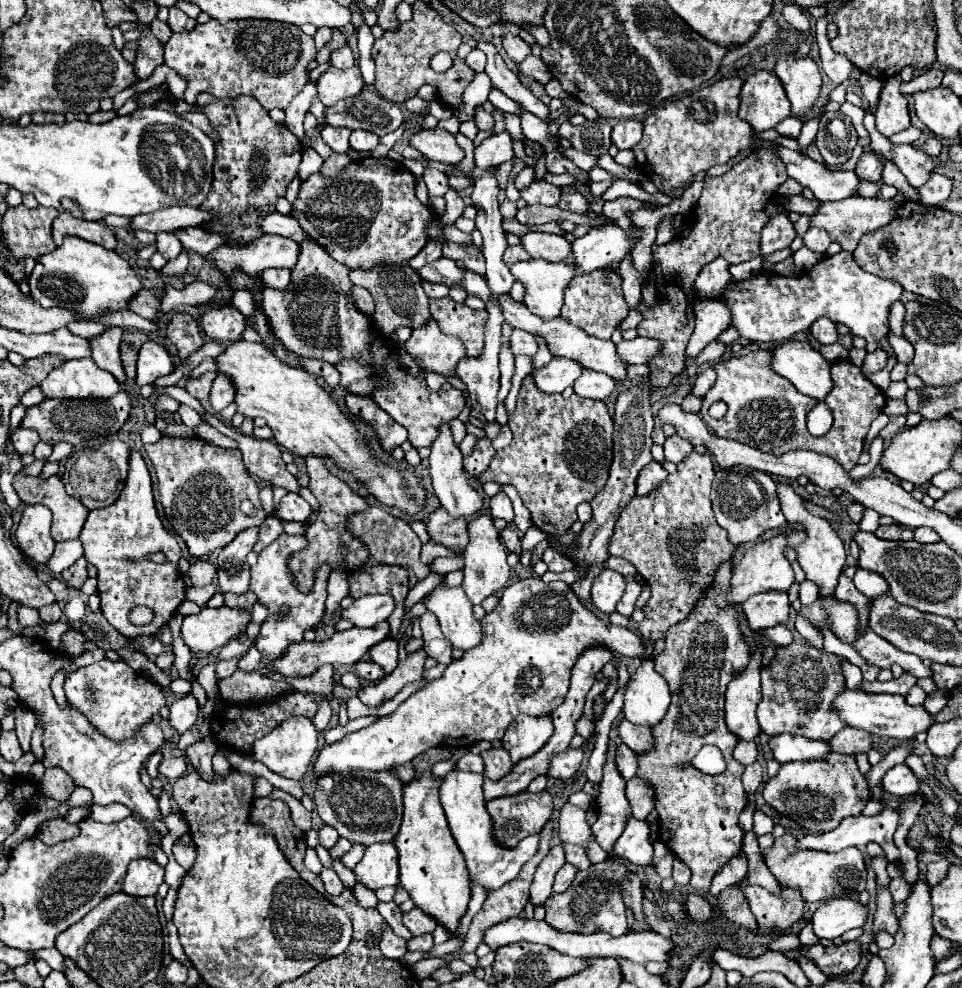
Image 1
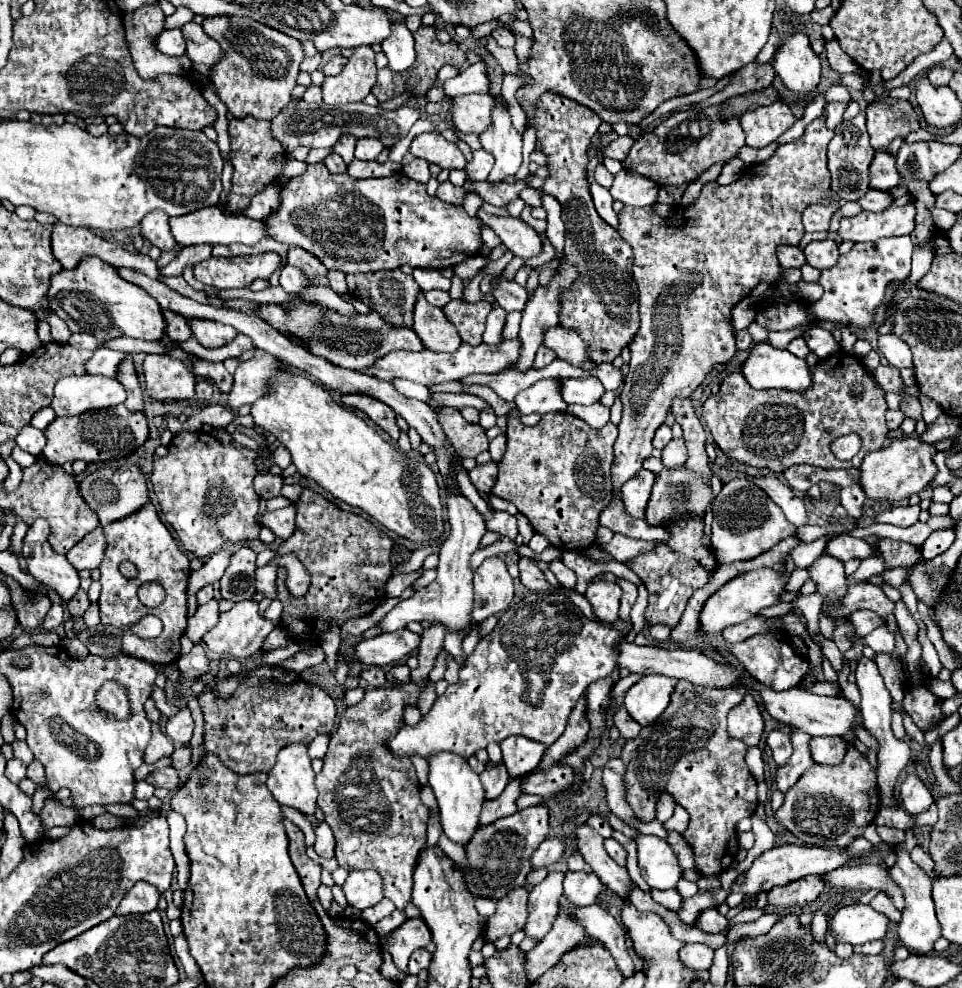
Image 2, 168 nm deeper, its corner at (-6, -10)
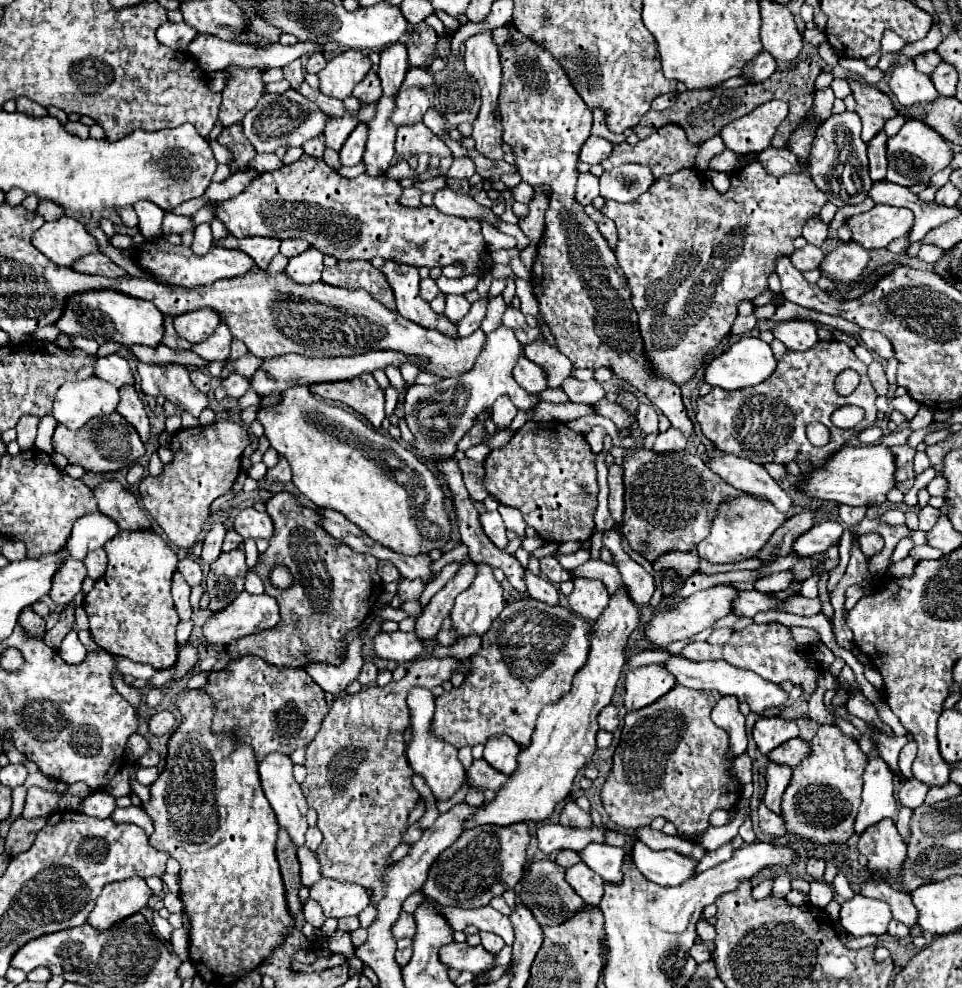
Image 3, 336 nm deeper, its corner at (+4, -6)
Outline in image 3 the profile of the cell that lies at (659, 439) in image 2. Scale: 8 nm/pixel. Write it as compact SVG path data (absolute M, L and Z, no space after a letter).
M641 402L639 408L637 408L637 420L639 420L639 426L645 434L651 434L651 432L657 432L657 412L651 404L645 404Z

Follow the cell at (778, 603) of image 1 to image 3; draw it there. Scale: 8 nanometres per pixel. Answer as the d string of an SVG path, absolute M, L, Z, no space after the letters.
M715 628L713 634L707 638L709 644L725 644L731 638L733 630L731 628Z

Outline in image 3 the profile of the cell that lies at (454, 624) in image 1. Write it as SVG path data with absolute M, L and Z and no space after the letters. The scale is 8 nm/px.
M402 580L398 586L397 594L402 602L406 602L417 600L423 590L425 590L425 584L421 580Z

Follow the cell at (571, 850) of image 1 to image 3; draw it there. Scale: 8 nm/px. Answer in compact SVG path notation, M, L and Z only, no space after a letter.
M561 850L561 852L557 854L555 862L557 862L559 866L563 866L563 868L569 868L569 866L573 866L573 864L581 862L581 858L579 858L579 854L577 854L577 852L573 852L573 850Z

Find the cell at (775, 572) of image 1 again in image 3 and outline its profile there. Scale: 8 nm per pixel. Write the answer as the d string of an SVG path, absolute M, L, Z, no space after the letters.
M721 584L721 586L713 586L713 588L701 590L701 592L695 592L693 596L681 600L675 608L655 610L651 622L649 622L647 628L645 628L645 640L649 642L649 646L661 648L661 646L667 646L667 644L671 644L671 642L691 638L691 636L703 632L705 628L711 628L717 620L721 620L723 616L727 616L727 614L731 612L733 598L737 596L737 592L739 592L739 590L735 590L733 586Z

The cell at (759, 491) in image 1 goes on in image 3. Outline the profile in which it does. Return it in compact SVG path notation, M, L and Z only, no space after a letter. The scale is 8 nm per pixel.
M741 496L737 500L729 500L725 504L721 504L721 510L717 512L717 518L713 520L709 536L699 544L697 552L709 564L731 564L731 562L741 562L741 560L753 558L759 554L759 550L769 542L771 534L785 520L787 520L787 516L783 512L779 512L767 500L757 500L751 496Z

